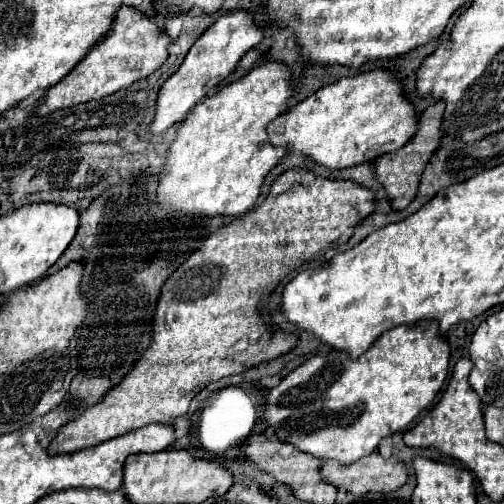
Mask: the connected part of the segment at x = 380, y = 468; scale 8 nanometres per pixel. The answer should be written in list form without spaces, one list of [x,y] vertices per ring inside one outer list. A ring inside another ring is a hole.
[[[372,453],[354,465],[326,461],[320,467],[320,477],[326,483],[360,497],[364,493],[390,493],[400,489],[406,483],[406,467],[394,457],[382,459],[378,453]]]

